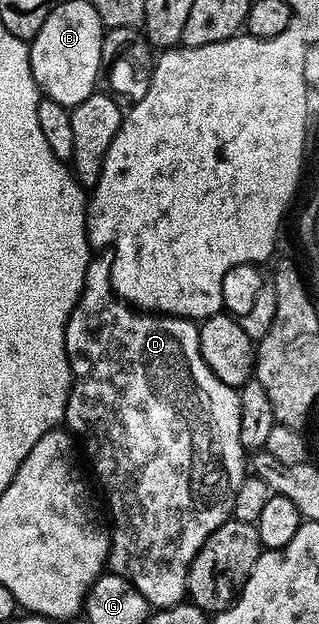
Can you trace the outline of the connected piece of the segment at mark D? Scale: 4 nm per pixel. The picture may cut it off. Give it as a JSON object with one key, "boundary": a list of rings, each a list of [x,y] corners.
{"boundary":[[[107,253],[96,254],[92,258],[91,264],[87,266],[83,295],[77,301],[65,329],[65,349],[73,376],[71,392],[67,398],[65,423],[70,434],[78,440],[81,447],[81,442],[83,442],[83,447],[87,450],[88,457],[91,458],[91,467],[95,470],[100,485],[107,490],[107,503],[111,506],[111,519],[109,515],[110,570],[114,574],[128,579],[141,593],[141,597],[145,597],[145,601],[151,604],[152,608],[175,607],[187,599],[187,574],[193,557],[197,557],[201,545],[205,545],[209,536],[226,519],[232,518],[233,501],[237,497],[237,489],[241,485],[241,481],[245,478],[245,452],[241,445],[241,409],[239,408],[238,390],[221,382],[211,372],[209,365],[205,365],[205,361],[201,357],[199,329],[192,320],[178,319],[175,315],[156,315],[132,309],[112,291],[111,255]]]}

